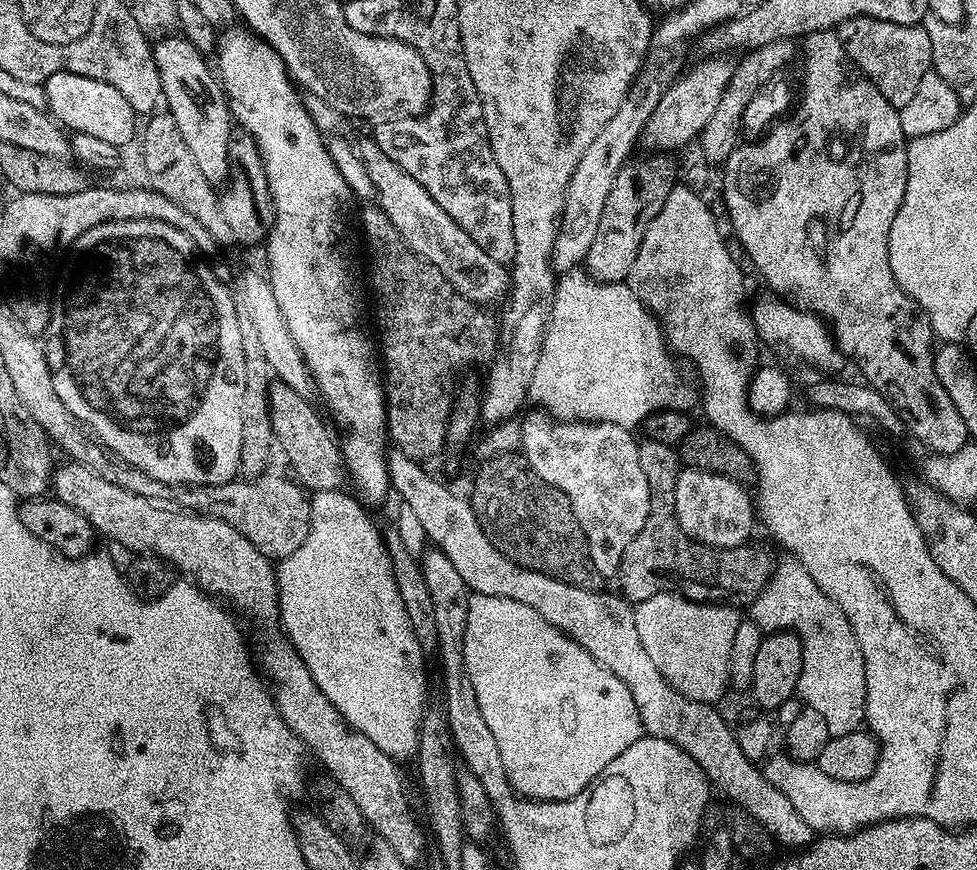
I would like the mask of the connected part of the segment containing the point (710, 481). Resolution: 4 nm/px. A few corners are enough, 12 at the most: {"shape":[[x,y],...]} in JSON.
{"shape":[[706,470],[678,474],[676,517],[691,540],[737,548],[754,500]]}

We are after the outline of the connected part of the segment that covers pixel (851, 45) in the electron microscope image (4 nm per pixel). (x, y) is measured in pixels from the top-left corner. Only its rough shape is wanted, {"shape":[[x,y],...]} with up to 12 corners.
{"shape":[[856,16],[838,35],[897,110],[933,71],[922,26]]}

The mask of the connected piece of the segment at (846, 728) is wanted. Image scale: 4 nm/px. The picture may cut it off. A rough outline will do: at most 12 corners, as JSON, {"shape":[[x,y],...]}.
{"shape":[[784,558],[751,601],[802,646],[799,699],[829,737],[865,723],[866,666],[846,614]]}

